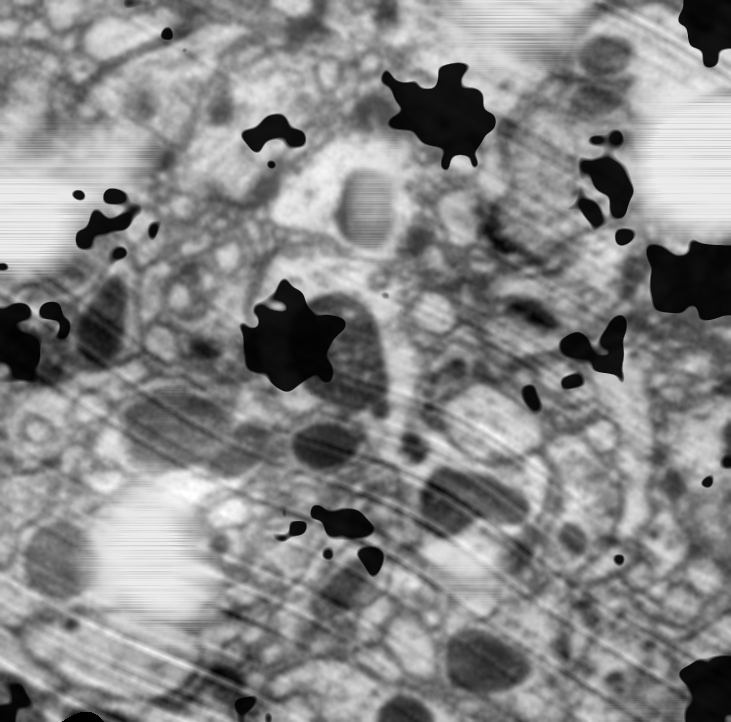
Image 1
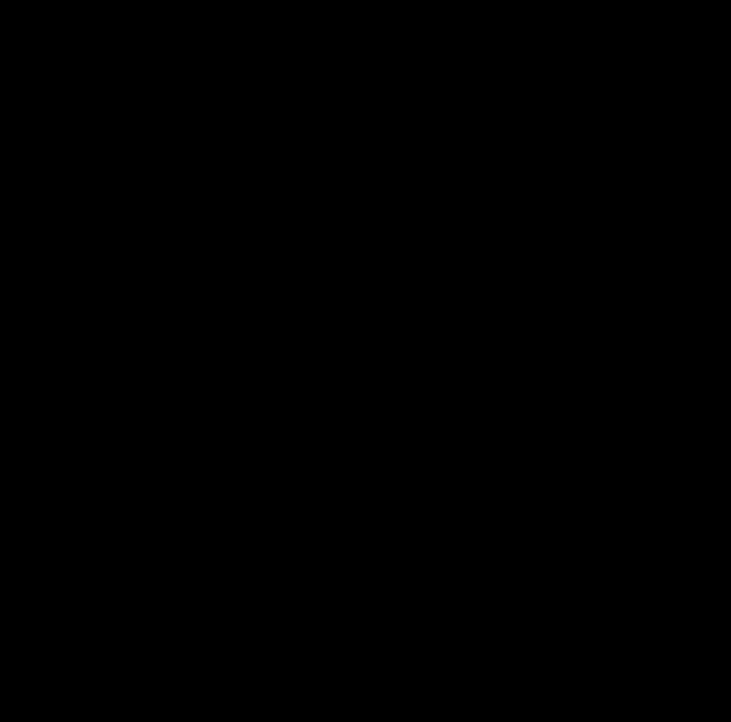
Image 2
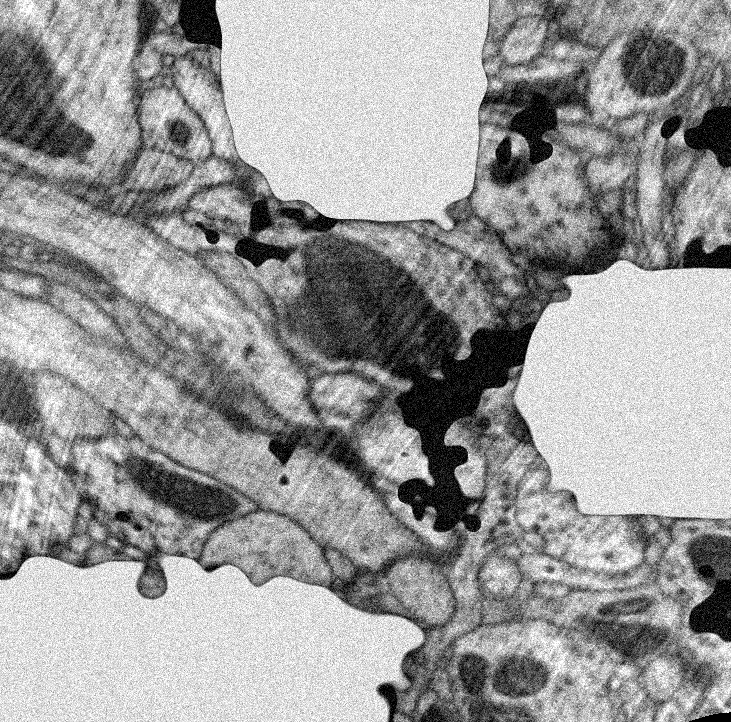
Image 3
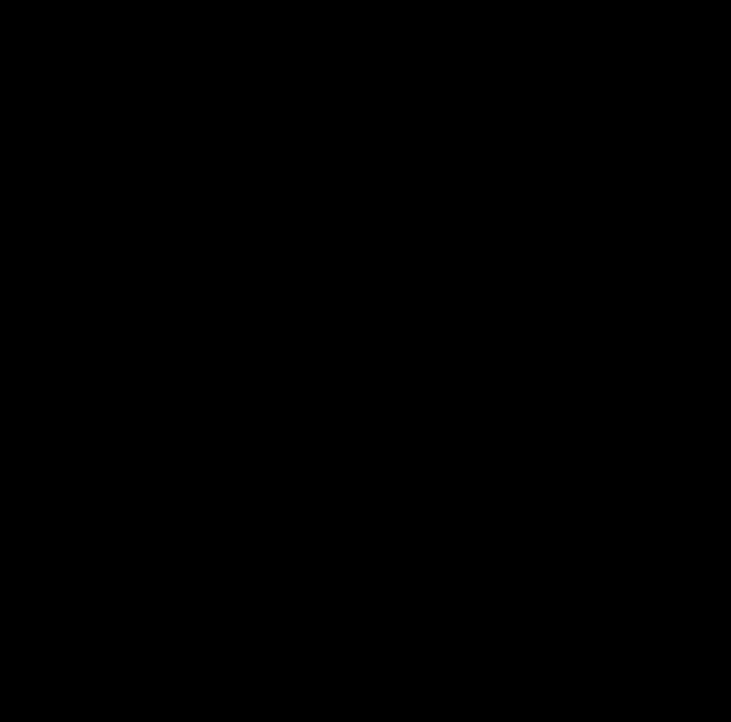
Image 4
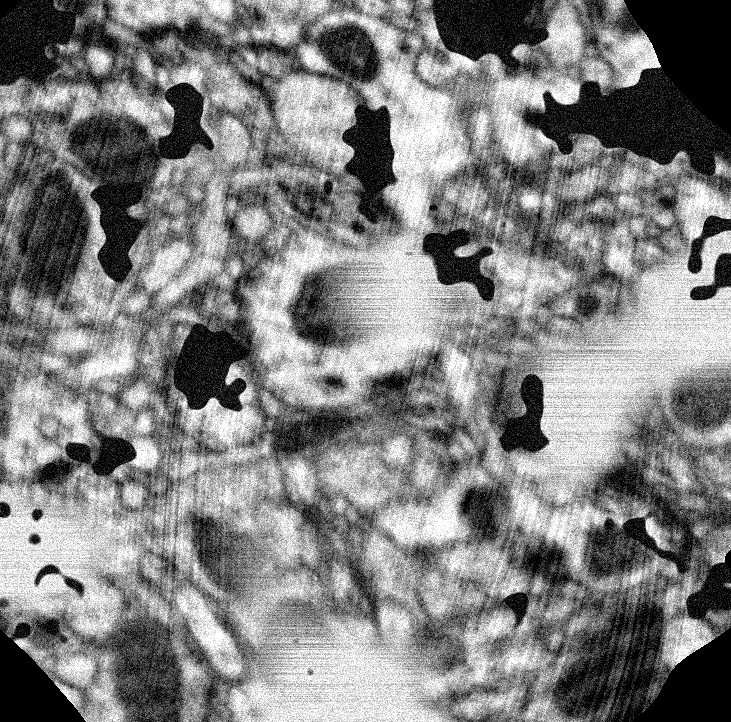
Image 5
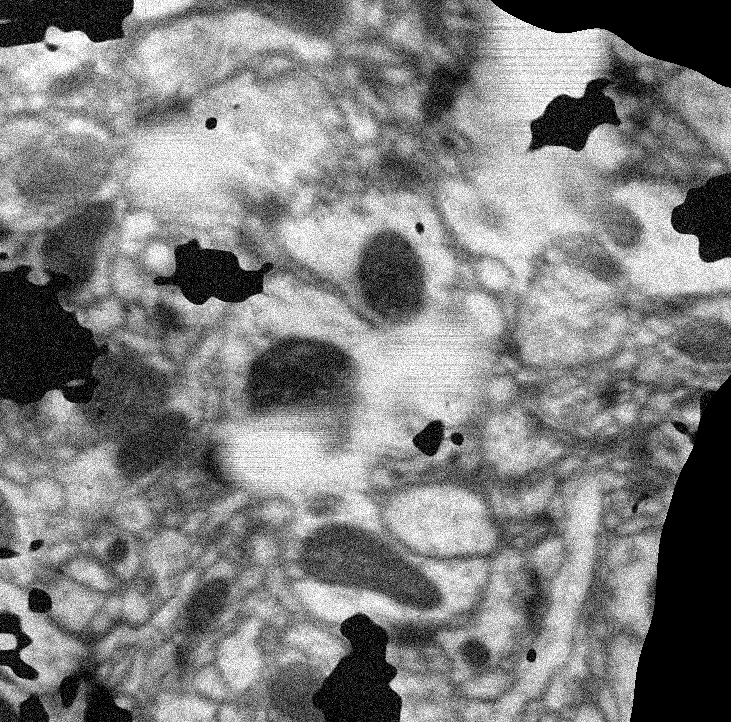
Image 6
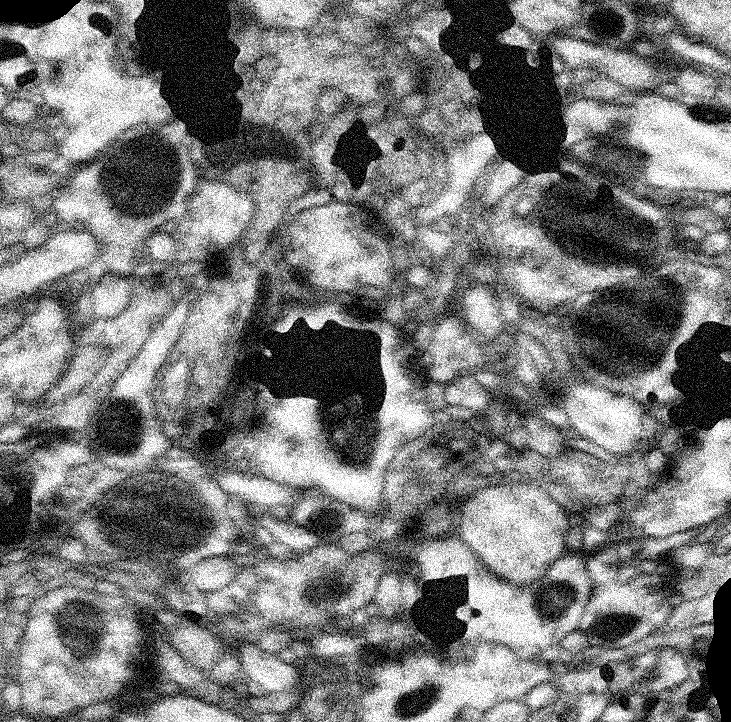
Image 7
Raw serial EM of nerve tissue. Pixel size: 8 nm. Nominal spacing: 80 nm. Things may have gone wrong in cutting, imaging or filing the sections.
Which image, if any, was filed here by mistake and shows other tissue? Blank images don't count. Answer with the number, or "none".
3

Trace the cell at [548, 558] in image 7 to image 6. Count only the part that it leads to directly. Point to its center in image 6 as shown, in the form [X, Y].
[444, 521]

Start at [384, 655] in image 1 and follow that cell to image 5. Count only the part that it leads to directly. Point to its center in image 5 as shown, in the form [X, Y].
[595, 73]

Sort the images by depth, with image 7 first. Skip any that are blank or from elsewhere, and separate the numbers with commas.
7, 5, 1, 6

